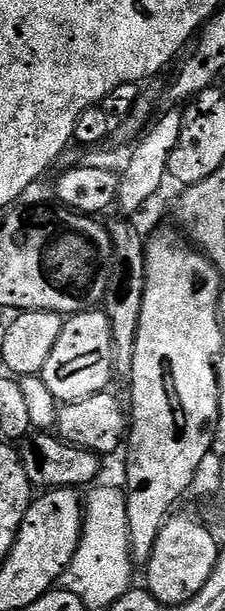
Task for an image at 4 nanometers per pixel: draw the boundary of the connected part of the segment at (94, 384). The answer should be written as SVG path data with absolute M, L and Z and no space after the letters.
M104 311L89 312L74 313L65 321L63 331L59 331L59 343L55 343L51 356L47 358L47 363L39 374L47 383L51 395L55 395L61 403L82 401L96 393L104 393L110 388L109 380L115 377L112 327L108 315Z

